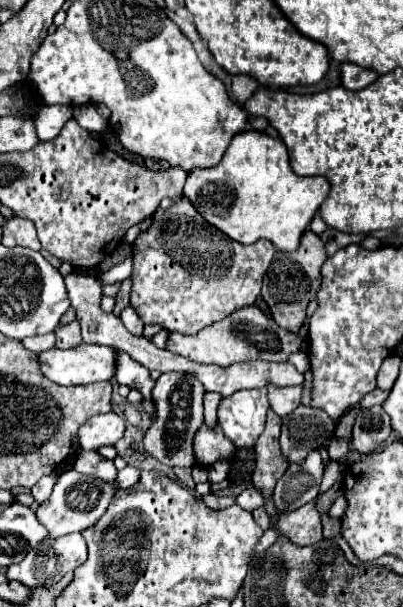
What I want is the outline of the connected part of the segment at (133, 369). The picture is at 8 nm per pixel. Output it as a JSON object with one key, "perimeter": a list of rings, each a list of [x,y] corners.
{"perimeter":[[[120,351],[118,353],[118,369],[114,369],[114,379],[122,385],[138,389],[144,395],[142,407],[148,411],[150,417],[154,417],[154,403],[152,403],[152,397],[150,397],[154,381],[152,381],[150,371],[146,367],[142,367],[138,361],[130,359],[124,351]]]}

